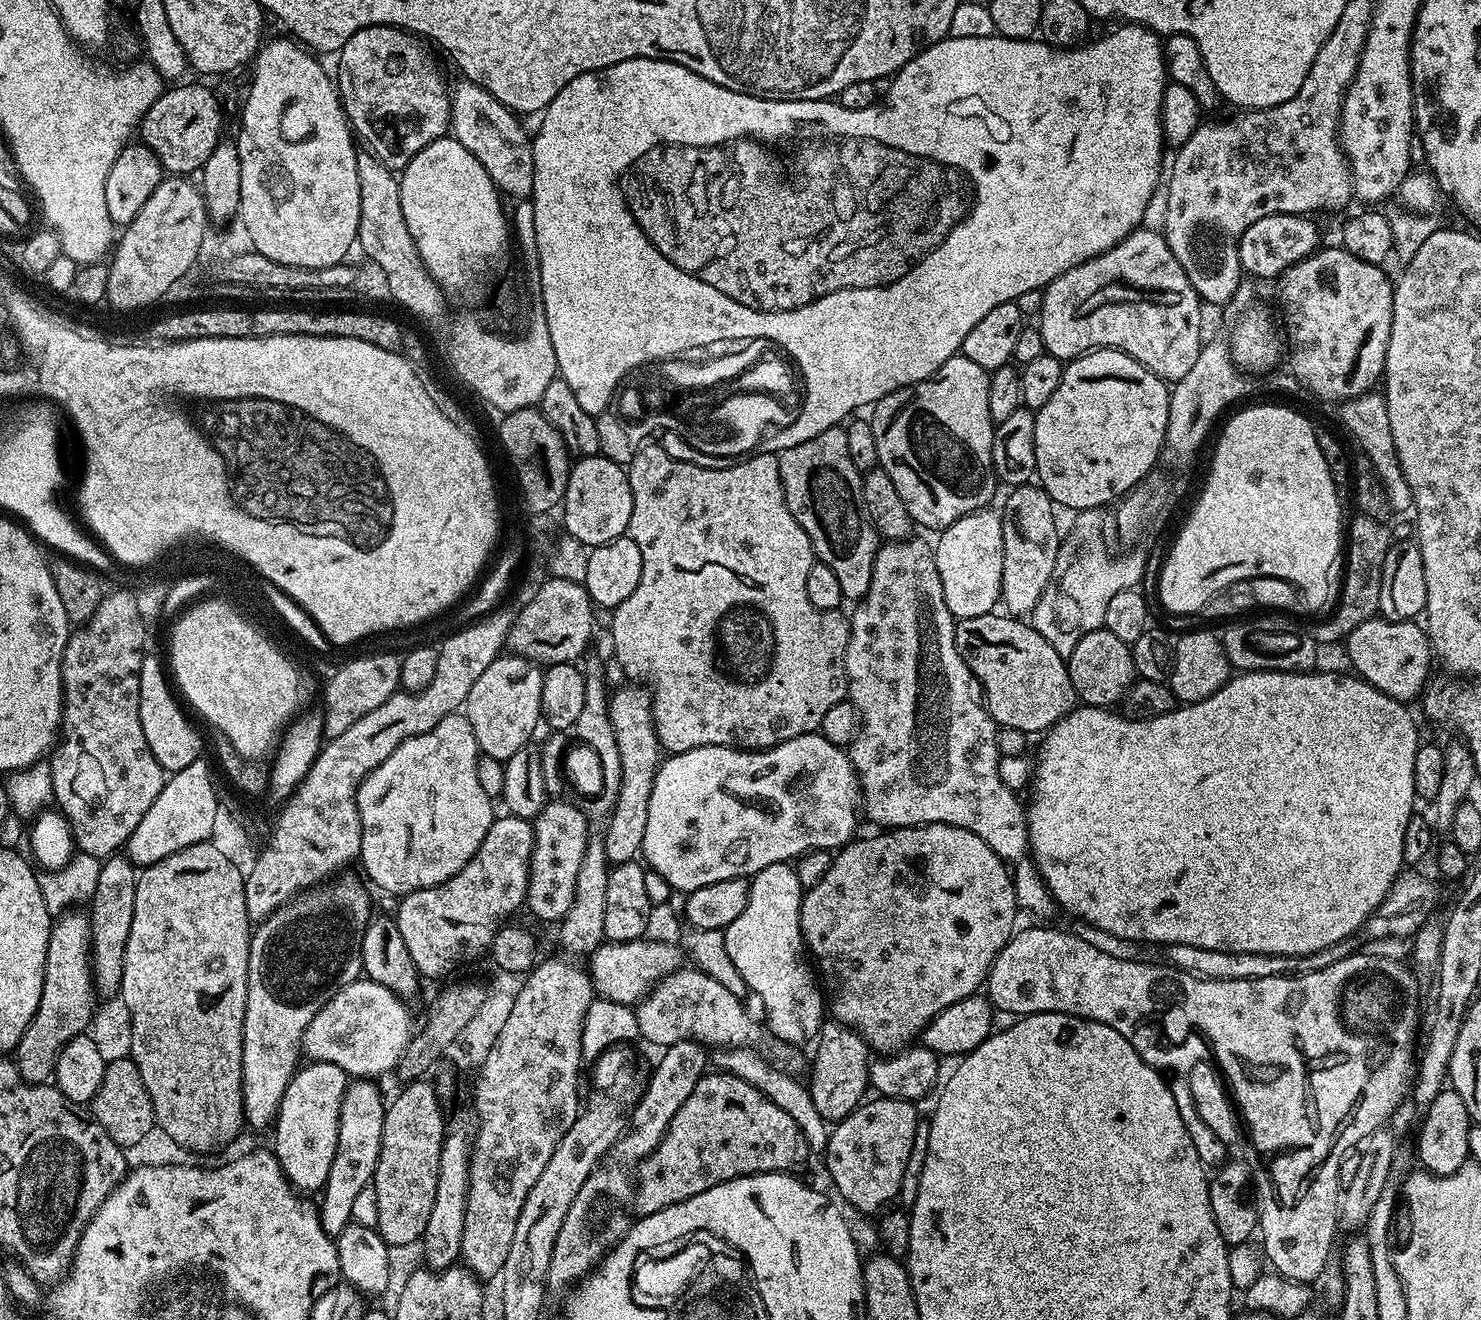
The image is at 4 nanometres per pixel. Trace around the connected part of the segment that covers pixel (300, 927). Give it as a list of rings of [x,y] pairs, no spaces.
[[[337,875],[331,882],[317,887],[315,890],[300,893],[296,899],[289,900],[283,908],[277,908],[267,920],[263,921],[253,931],[252,941],[250,942],[250,962],[248,963],[248,1005],[244,1011],[244,1037],[242,1038],[242,1046],[244,1047],[242,1050],[242,1098],[244,1099],[244,1119],[247,1127],[249,1129],[253,1128],[256,1132],[264,1132],[267,1128],[269,1131],[276,1123],[276,1115],[280,1109],[282,1096],[286,1094],[286,1088],[292,1077],[297,1075],[298,1068],[296,1068],[296,1063],[302,1060],[304,1032],[310,1026],[314,1014],[318,1014],[318,1010],[322,1006],[326,1006],[328,999],[338,990],[342,990],[347,984],[352,984],[361,979],[364,970],[362,938],[369,920],[374,915],[374,900],[370,894],[368,897],[368,892],[364,889],[365,881],[359,875],[357,875],[358,877],[348,875]]]

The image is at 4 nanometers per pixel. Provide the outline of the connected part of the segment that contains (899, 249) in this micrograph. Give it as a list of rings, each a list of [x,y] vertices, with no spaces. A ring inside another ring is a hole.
[[[999,34],[988,37],[948,36],[939,40],[934,46],[930,46],[925,52],[920,52],[905,68],[901,68],[895,76],[891,77],[889,84],[892,85],[889,86],[888,93],[885,96],[883,93],[882,99],[866,110],[846,110],[832,98],[827,100],[773,100],[765,98],[763,95],[747,96],[745,92],[735,92],[726,86],[718,86],[714,82],[694,74],[694,70],[686,70],[686,66],[678,66],[669,60],[651,60],[641,56],[636,56],[632,60],[623,60],[600,72],[587,72],[569,82],[554,98],[554,102],[550,102],[544,109],[542,113],[544,121],[541,122],[540,129],[534,132],[532,142],[534,190],[530,201],[534,206],[537,260],[540,263],[538,297],[545,306],[546,323],[550,328],[550,337],[554,344],[559,379],[564,380],[566,386],[570,386],[570,390],[574,390],[574,398],[578,398],[582,410],[586,410],[586,414],[591,416],[599,416],[613,403],[614,397],[621,387],[620,379],[623,378],[624,372],[632,372],[635,368],[642,367],[643,364],[654,363],[655,360],[655,364],[666,361],[687,350],[689,345],[715,342],[719,337],[765,336],[771,341],[777,341],[788,347],[794,353],[795,360],[802,365],[802,372],[806,374],[804,386],[806,406],[791,417],[792,424],[778,429],[777,432],[776,429],[769,431],[768,435],[759,441],[760,452],[779,454],[790,446],[798,446],[798,442],[806,442],[806,438],[814,438],[814,434],[822,434],[822,430],[837,427],[841,421],[855,413],[852,412],[855,408],[864,408],[867,404],[868,407],[875,405],[876,401],[888,396],[891,392],[897,392],[899,388],[905,388],[930,378],[930,374],[937,372],[948,359],[960,352],[966,334],[970,334],[970,330],[974,330],[977,322],[985,314],[990,314],[990,310],[994,310],[994,306],[1013,303],[1018,298],[1018,294],[1026,294],[1026,290],[1043,290],[1048,287],[1050,282],[1054,282],[1054,278],[1058,278],[1062,274],[1066,274],[1066,270],[1078,266],[1080,263],[1077,260],[936,260],[936,252],[932,252],[932,248],[940,248],[940,240],[944,240],[944,236],[928,236],[928,232],[944,232],[944,228],[928,228],[928,224],[920,224],[920,220],[916,220],[916,216],[908,216],[908,212],[916,212],[916,208],[920,208],[920,204],[916,204],[916,200],[912,200],[912,196],[916,196],[916,188],[920,188],[920,176],[924,176],[924,168],[928,168],[928,172],[932,172],[932,168],[936,168],[936,164],[932,164],[932,140],[948,140],[948,120],[952,120],[952,116],[956,116],[956,112],[964,112],[964,116],[972,116],[972,128],[964,128],[964,136],[980,136],[980,128],[976,128],[976,124],[980,124],[980,120],[976,120],[976,116],[980,116],[980,96],[976,96],[976,92],[984,92],[984,68],[988,68],[988,92],[992,92],[992,68],[1016,68],[1016,64],[1012,64],[1012,60],[1020,60],[1020,68],[1024,68],[1024,60],[1048,60],[1048,56],[1040,56],[1040,52],[1036,52],[1036,56],[1028,56],[1028,52],[1024,52],[1024,56],[1016,56],[1016,48],[1028,48],[1028,39],[1011,40]]]

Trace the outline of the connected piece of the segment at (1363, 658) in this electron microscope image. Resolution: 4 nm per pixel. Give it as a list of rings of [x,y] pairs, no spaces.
[[[1373,618],[1362,622],[1346,637],[1348,660],[1353,664],[1355,675],[1367,680],[1382,694],[1395,700],[1412,702],[1424,688],[1428,671],[1434,665],[1432,641],[1416,620],[1385,620]]]

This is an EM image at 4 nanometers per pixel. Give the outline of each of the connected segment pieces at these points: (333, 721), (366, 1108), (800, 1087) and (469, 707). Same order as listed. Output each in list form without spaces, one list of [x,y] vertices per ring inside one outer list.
[[[380,652],[377,656],[360,656],[340,668],[322,688],[322,709],[324,711],[324,734],[331,738],[343,734],[358,722],[358,718],[366,718],[370,710],[378,710],[386,698],[390,698],[400,688],[401,657],[391,656],[388,652]]]
[[[368,1078],[353,1079],[342,1098],[342,1110],[338,1114],[338,1150],[334,1150],[330,1174],[318,1196],[322,1230],[326,1230],[326,1234],[333,1238],[340,1236],[342,1230],[353,1223],[352,1211],[355,1210],[360,1195],[371,1185],[372,1175],[378,1166],[386,1096],[384,1100],[376,1084],[379,1083]]]
[[[722,1048],[713,1051],[710,1060],[719,1071],[728,1072],[732,1076],[750,1082],[763,1096],[770,1098],[770,1102],[774,1102],[782,1110],[786,1110],[786,1114],[790,1114],[790,1118],[794,1118],[798,1130],[802,1130],[809,1149],[816,1154],[823,1153],[824,1149],[828,1147],[830,1128],[822,1118],[822,1114],[818,1114],[818,1110],[814,1110],[814,1098],[808,1093],[807,1087],[803,1083],[799,1084],[793,1075],[780,1071],[774,1064],[766,1060],[765,1062],[759,1060],[756,1055],[757,1053],[751,1048]]]
[[[501,654],[486,670],[482,670],[478,682],[466,698],[462,709],[474,730],[476,744],[481,753],[490,758],[507,762],[518,750],[529,747],[532,735],[536,732],[536,723],[541,723],[542,682],[544,672],[531,660]]]

